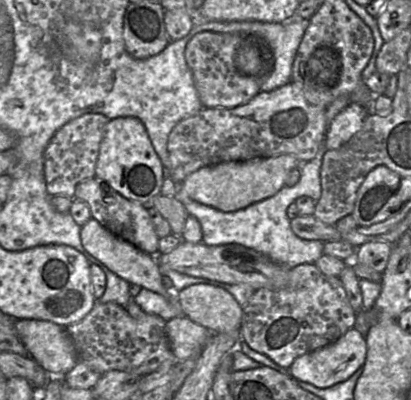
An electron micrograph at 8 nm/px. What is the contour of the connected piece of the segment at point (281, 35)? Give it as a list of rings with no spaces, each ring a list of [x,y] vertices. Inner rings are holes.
[[[196,17],[196,27],[204,31],[216,33],[240,33],[240,35],[252,36],[255,39],[266,42],[273,51],[275,58],[274,69],[269,78],[262,84],[261,92],[268,92],[281,87],[291,81],[292,67],[297,53],[297,49],[302,41],[304,33],[309,25],[309,19],[293,18],[281,23],[268,23],[260,21],[242,22],[220,22],[220,21],[200,21]]]

